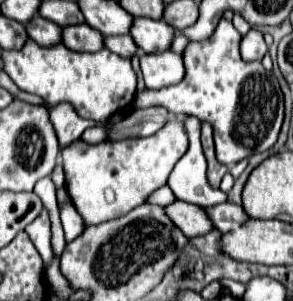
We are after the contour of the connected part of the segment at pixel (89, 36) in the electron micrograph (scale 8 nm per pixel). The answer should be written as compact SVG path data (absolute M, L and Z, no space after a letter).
M87 23L81 25L69 25L61 31L61 43L71 51L87 51L95 53L103 49L103 35L95 29L91 29Z

